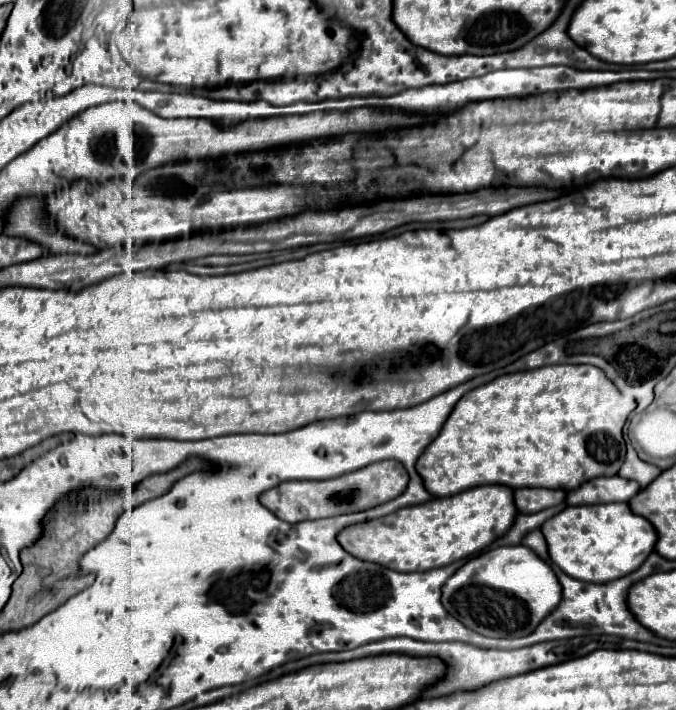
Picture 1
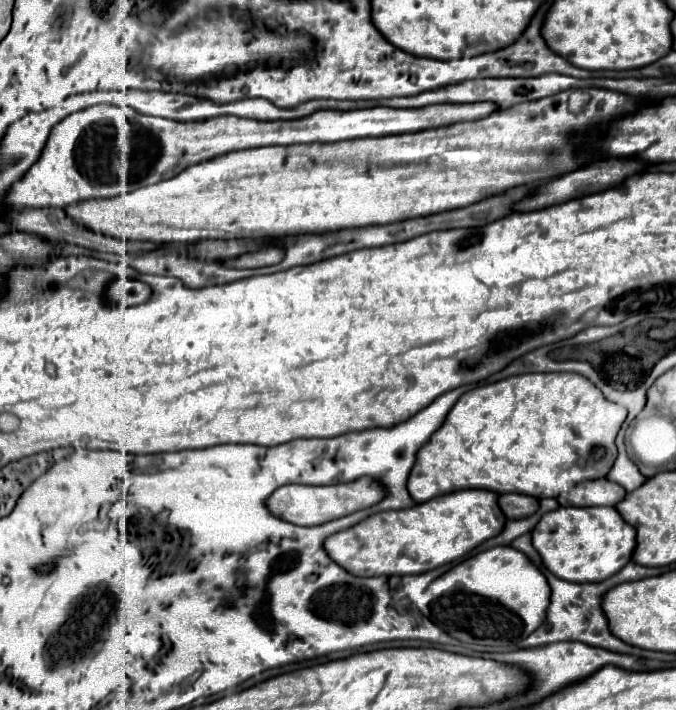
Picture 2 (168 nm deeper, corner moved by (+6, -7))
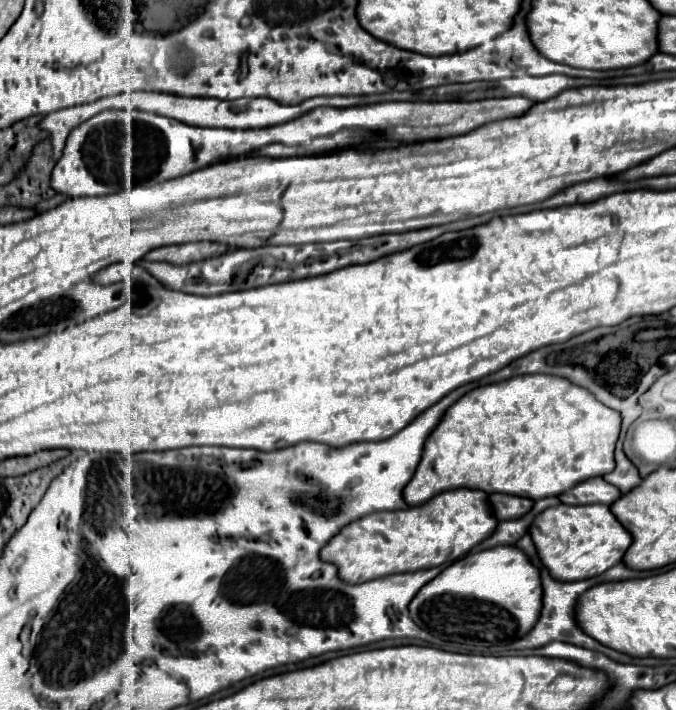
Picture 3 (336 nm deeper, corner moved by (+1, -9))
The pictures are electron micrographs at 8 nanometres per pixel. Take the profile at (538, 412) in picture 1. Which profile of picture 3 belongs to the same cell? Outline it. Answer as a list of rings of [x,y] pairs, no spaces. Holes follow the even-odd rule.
[[[528,374],[528,376],[514,376],[514,378],[498,382],[498,384],[474,388],[446,410],[440,424],[428,436],[428,440],[424,444],[422,460],[416,468],[416,474],[404,488],[404,500],[410,506],[418,506],[418,504],[428,502],[436,494],[452,490],[452,488],[478,488],[478,490],[484,490],[488,494],[490,492],[504,492],[504,494],[514,494],[514,496],[526,496],[526,498],[532,498],[532,500],[540,500],[540,498],[546,498],[546,496],[558,496],[558,494],[574,488],[574,484],[580,484],[582,480],[588,480],[588,478],[594,478],[594,476],[606,476],[608,472],[614,470],[614,446],[616,446],[616,440],[618,440],[618,434],[620,434],[620,422],[622,422],[622,416],[618,412],[610,410],[608,406],[602,406],[592,392],[586,392],[586,388],[572,384],[570,380],[558,378],[558,376]]]

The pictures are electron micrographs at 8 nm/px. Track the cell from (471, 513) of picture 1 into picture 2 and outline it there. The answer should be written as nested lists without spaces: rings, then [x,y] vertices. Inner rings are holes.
[[[473,488],[449,492],[405,510],[373,514],[363,522],[329,536],[323,542],[323,548],[335,564],[353,576],[421,574],[461,560],[481,542],[497,536],[503,526],[505,516],[497,506],[497,494]]]

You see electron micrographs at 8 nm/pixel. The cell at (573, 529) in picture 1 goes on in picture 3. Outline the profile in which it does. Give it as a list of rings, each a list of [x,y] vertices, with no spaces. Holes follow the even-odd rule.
[[[606,504],[590,506],[554,506],[536,516],[530,526],[530,536],[536,544],[542,564],[556,580],[586,580],[600,576],[614,564],[622,562],[628,546],[632,544],[630,532],[616,520]]]

